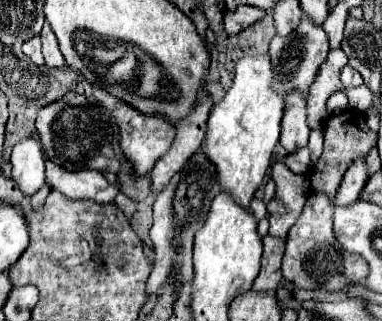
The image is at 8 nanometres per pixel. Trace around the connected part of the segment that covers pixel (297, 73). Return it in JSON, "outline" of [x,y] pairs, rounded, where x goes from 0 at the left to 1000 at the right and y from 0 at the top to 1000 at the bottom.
{"outline":[[[796,56],[770,106],[759,112],[717,112],[707,131],[707,193],[712,193],[712,231],[717,231],[717,268],[712,280],[749,299],[770,280],[785,280],[801,305],[812,293],[812,268],[832,231],[838,199],[853,187],[864,162],[853,100],[843,81],[827,81],[817,62]]]}

